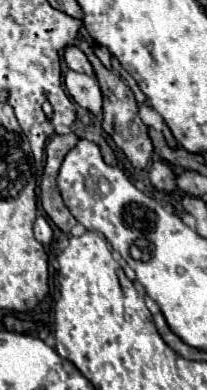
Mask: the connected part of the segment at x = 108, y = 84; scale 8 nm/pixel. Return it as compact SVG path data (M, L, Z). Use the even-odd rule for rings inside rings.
M80 40L80 44L78 44L80 48L82 48L82 52L88 56L88 60L90 60L90 64L92 64L92 68L94 68L94 74L96 74L96 80L98 80L98 84L100 84L100 90L102 90L102 128L104 128L104 132L114 140L114 144L124 152L124 156L132 162L132 166L136 168L136 170L144 170L146 166L148 166L148 162L150 162L150 156L152 156L152 142L150 142L150 138L148 138L148 130L146 130L146 126L144 126L144 122L140 120L140 116L138 116L138 112L136 112L136 100L134 100L134 94L132 94L132 90L130 90L130 86L118 76L118 74L114 74L114 72L110 72L108 68L104 68L102 66L102 62L98 60L98 56L94 54L94 50L92 50L92 44L88 42L88 40Z

